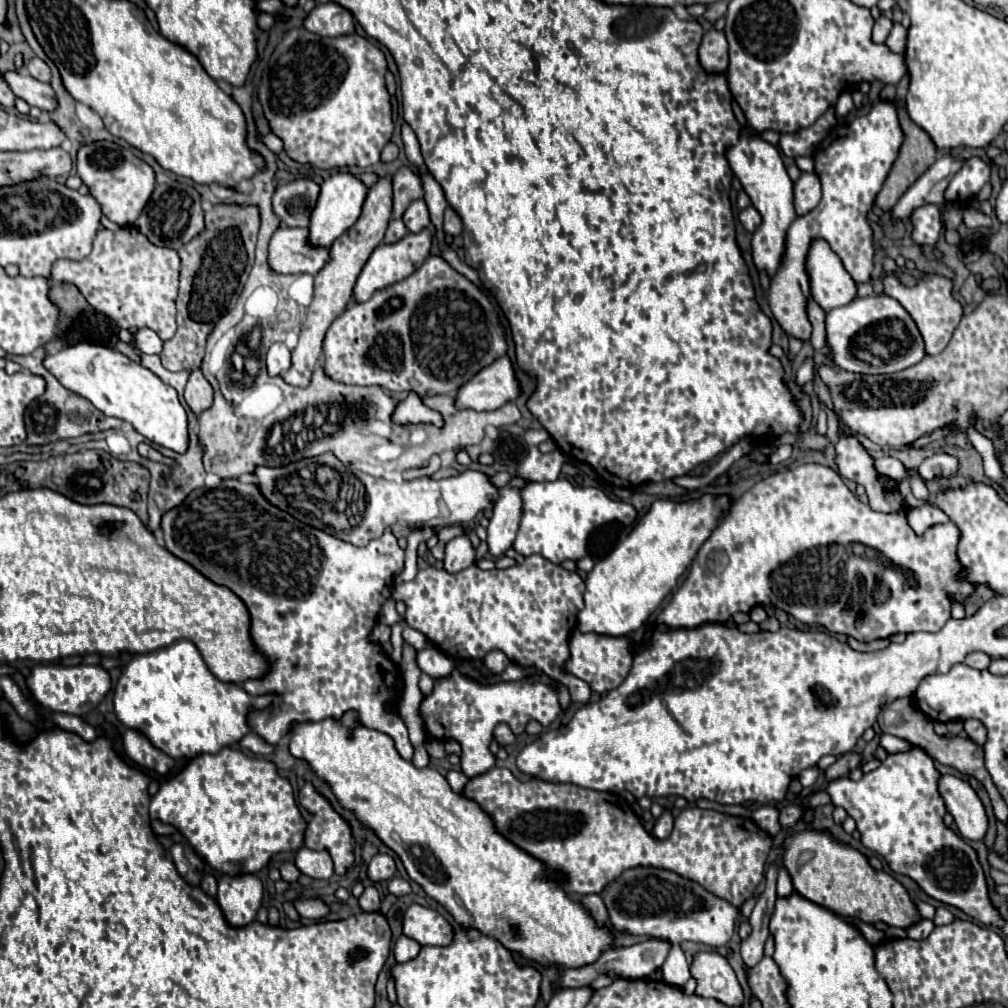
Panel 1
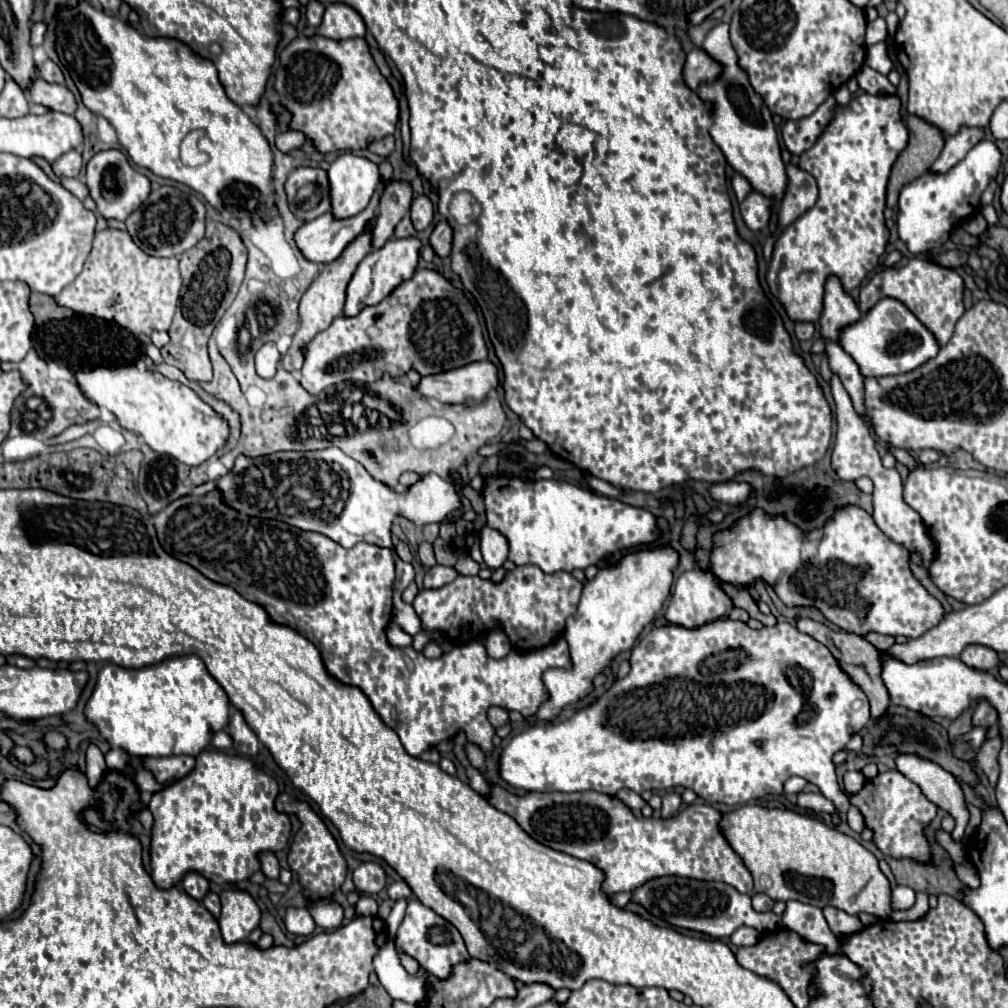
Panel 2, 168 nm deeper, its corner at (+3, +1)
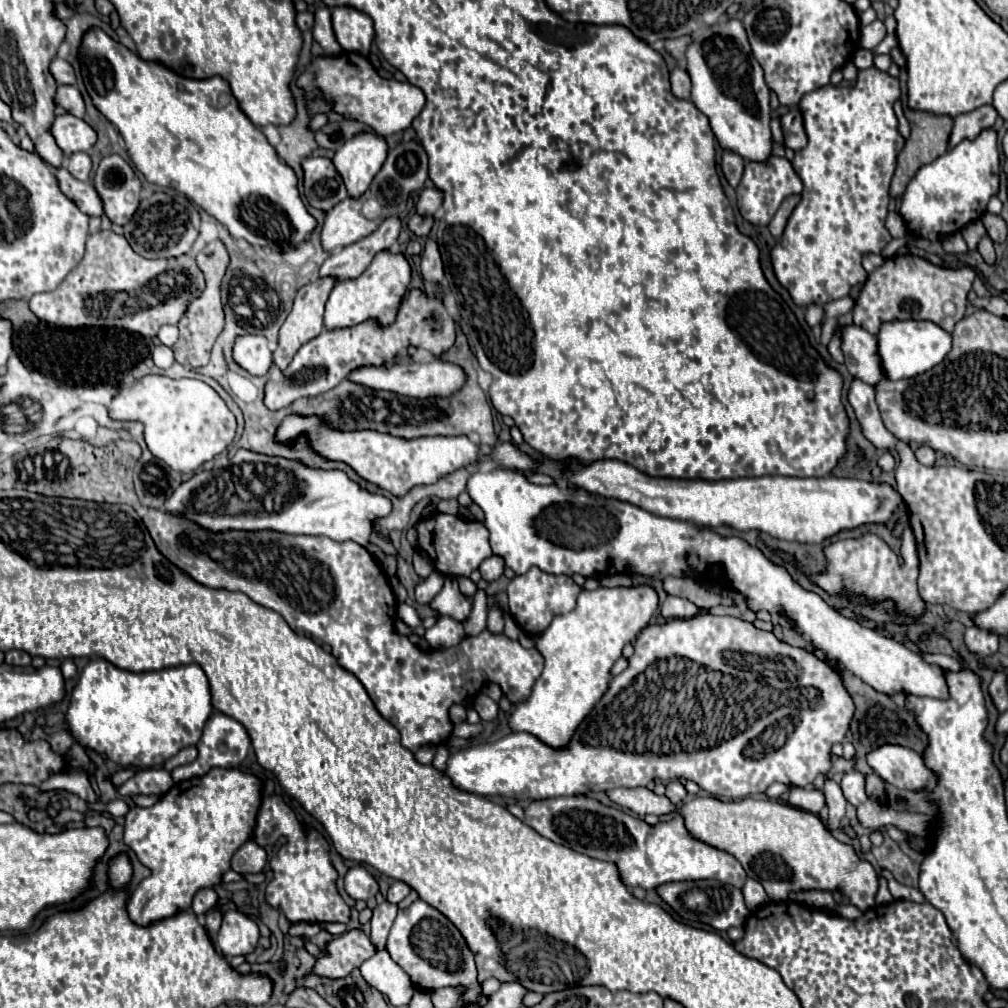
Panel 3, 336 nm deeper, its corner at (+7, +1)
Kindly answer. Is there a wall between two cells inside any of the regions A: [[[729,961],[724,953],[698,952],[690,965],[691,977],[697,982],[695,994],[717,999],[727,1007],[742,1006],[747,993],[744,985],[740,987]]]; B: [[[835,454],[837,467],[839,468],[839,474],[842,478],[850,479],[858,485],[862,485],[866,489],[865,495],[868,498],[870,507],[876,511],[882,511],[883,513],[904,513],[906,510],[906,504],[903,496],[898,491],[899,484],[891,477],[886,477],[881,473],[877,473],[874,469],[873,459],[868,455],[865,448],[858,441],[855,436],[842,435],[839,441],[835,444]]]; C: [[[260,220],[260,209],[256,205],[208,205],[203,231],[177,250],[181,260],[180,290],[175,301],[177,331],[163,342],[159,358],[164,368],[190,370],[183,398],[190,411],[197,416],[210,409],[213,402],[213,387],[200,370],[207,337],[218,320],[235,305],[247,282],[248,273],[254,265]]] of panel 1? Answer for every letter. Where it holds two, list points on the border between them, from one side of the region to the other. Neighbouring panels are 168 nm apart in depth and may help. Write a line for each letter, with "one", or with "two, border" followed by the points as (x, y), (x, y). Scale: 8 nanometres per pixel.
A: one
B: one
C: one

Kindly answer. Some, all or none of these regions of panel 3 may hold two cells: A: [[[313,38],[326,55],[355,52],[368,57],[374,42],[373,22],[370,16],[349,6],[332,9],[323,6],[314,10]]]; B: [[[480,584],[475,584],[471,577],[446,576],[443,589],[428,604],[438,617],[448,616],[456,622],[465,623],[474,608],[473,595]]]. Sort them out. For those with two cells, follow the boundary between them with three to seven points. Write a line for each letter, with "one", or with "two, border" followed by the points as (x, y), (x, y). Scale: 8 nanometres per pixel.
A: two, border (330, 9), (329, 13), (334, 38), (344, 52)
B: two, border (456, 577), (455, 581), (460, 591), (472, 596)

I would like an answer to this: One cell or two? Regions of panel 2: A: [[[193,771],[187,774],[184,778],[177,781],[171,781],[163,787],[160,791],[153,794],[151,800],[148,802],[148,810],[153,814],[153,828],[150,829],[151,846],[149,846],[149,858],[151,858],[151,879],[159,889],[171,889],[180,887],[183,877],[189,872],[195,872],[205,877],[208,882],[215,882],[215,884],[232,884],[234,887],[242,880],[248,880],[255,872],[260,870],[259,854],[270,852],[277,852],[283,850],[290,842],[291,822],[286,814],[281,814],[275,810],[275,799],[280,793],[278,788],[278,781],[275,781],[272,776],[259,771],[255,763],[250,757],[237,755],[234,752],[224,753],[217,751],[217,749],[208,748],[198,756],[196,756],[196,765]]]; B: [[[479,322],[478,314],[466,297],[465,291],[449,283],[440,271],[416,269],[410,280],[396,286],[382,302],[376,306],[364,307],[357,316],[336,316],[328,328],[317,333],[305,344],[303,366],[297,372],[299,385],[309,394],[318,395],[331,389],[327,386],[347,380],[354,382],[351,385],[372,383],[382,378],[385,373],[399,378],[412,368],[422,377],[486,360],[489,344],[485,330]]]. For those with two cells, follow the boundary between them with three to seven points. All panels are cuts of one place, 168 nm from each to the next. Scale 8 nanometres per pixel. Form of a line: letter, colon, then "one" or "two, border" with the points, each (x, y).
A: one
B: one

